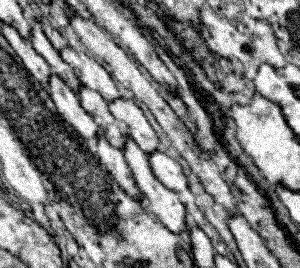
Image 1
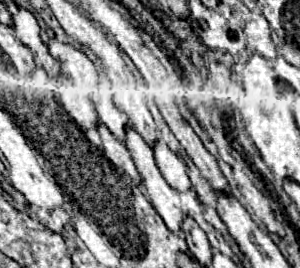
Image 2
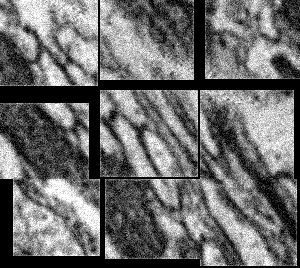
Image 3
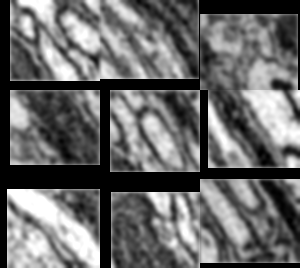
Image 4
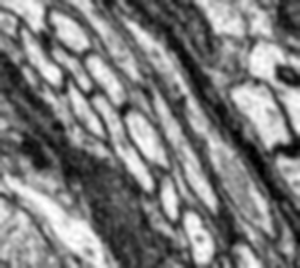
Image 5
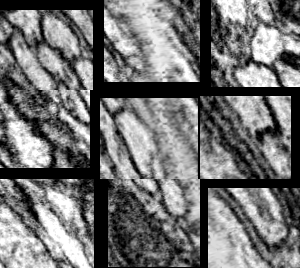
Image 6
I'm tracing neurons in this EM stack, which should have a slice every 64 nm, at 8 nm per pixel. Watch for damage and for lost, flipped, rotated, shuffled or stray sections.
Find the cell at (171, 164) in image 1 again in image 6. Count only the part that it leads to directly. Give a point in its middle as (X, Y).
(140, 142)

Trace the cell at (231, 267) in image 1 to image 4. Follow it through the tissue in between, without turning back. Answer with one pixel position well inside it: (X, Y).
(208, 249)

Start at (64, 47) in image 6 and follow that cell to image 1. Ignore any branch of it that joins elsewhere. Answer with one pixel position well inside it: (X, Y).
(90, 73)

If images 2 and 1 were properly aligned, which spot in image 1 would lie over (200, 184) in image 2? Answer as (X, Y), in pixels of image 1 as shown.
(193, 178)

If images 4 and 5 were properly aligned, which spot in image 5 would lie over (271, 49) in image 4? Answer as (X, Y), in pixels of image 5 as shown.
(274, 35)

